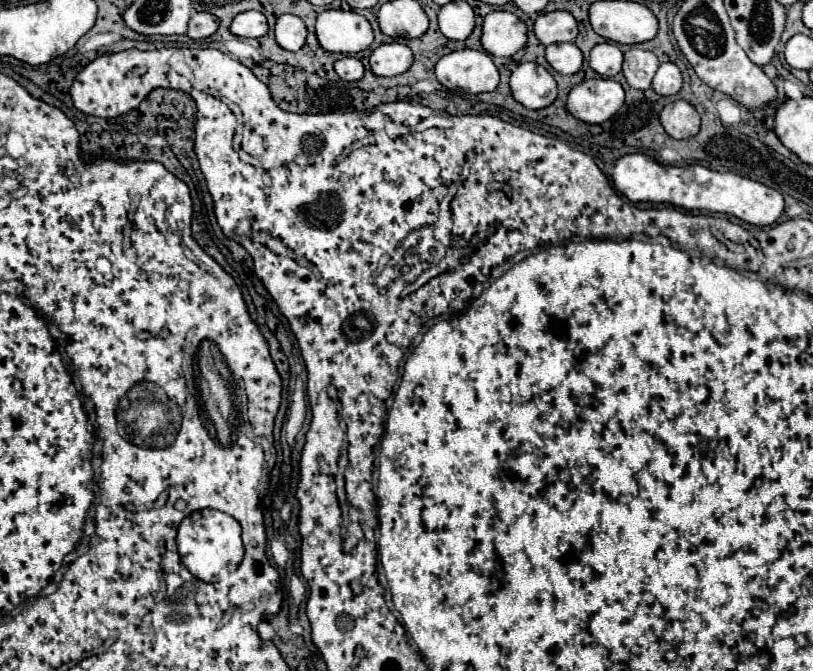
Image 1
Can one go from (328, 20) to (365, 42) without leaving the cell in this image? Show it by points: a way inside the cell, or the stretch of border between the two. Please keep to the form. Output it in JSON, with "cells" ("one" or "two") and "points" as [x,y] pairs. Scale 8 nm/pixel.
{"cells":"one","points":[[346,33]]}

